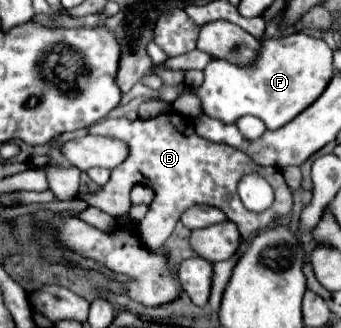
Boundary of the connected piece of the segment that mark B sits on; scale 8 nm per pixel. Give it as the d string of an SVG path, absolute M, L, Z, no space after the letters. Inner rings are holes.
M160 114L156 118L148 120L128 120L128 118L106 118L94 126L88 128L88 134L98 136L114 136L130 146L130 154L124 160L124 164L116 166L112 170L110 180L100 188L100 192L78 192L78 198L84 200L88 206L96 206L104 210L110 216L126 214L130 208L130 190L134 184L144 184L154 190L154 200L150 204L150 210L140 222L140 236L150 248L160 248L170 232L174 230L176 222L180 220L182 212L196 204L208 204L222 208L226 216L238 226L242 240L256 234L258 230L264 230L268 224L274 224L280 216L288 214L292 208L292 192L286 186L280 170L276 168L260 168L256 166L244 152L226 146L216 144L204 138L198 138L194 132L176 132L172 126L172 120L168 114ZM258 172L262 174L268 184L274 188L276 200L270 208L264 212L250 212L242 206L242 200L236 194L236 186L244 174Z

